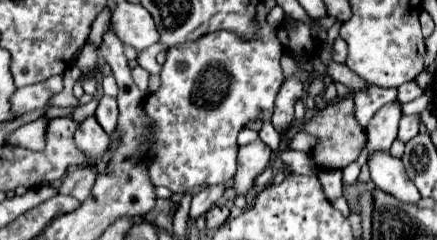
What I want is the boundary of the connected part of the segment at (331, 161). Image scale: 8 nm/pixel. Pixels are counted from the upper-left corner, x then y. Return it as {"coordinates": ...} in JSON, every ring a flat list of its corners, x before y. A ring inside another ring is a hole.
{"coordinates":[[350,95,340,99,340,101,336,99,336,101,328,103,324,109,316,111,316,115,312,119,304,121,302,131,310,133,310,135,314,135,318,139,318,143,314,145,310,155,312,155,314,163,316,163,316,167,322,169,322,171,344,169,346,165,354,163,358,159,358,153,360,153,360,149,364,145,364,139,366,139,364,131,360,129,358,121,354,117,354,101,352,101]]}

